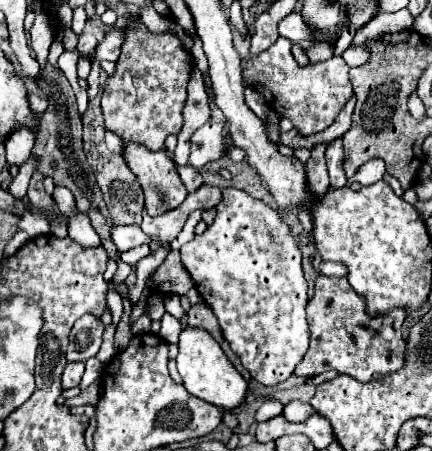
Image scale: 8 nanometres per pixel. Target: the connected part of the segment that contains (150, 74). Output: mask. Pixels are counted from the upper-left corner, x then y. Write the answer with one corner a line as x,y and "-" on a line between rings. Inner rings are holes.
140,16
128,18
116,72
106,80
100,100
104,128
118,134
124,144
136,142
152,152
162,150
166,136
180,134
182,130
182,110
188,98
192,68
192,54
182,46
174,32
154,34
140,22

